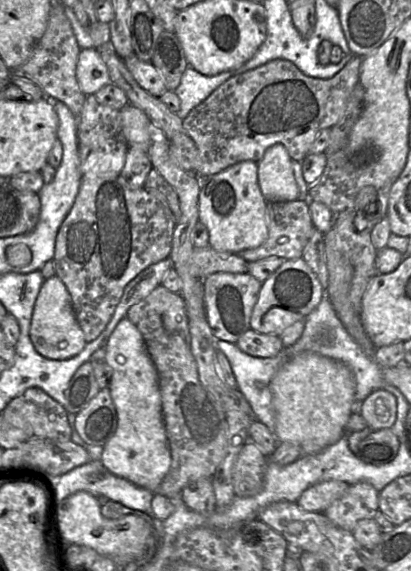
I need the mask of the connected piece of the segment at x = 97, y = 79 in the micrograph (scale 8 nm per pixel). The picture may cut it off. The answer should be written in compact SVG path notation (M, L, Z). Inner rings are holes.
M96 48L81 49L76 78L81 91L86 95L94 95L105 85L112 83L107 65Z

